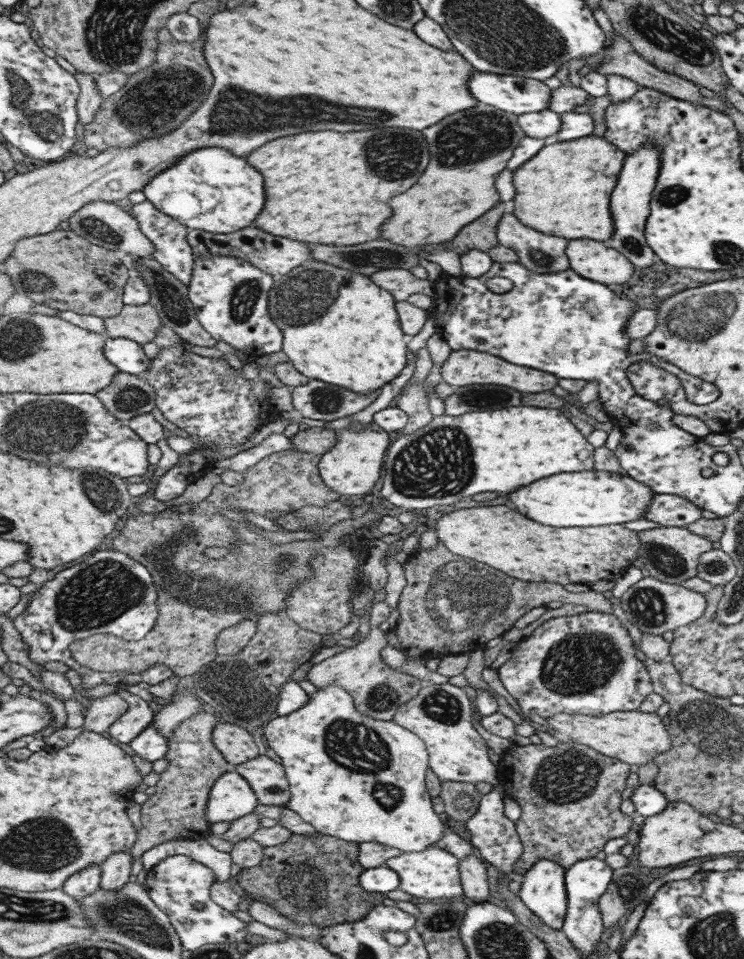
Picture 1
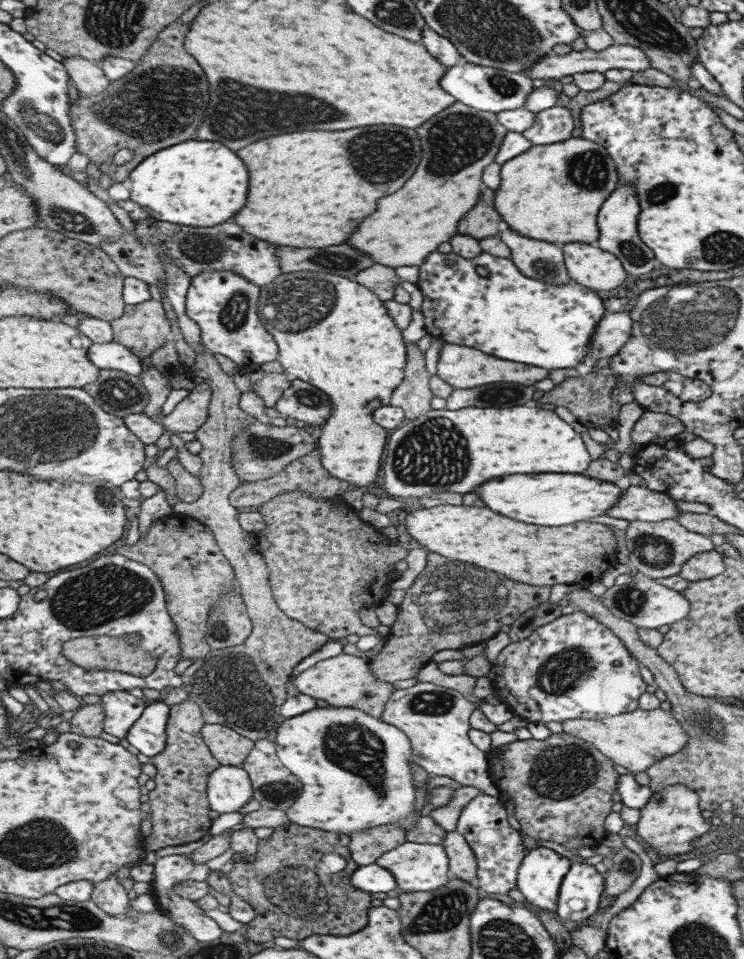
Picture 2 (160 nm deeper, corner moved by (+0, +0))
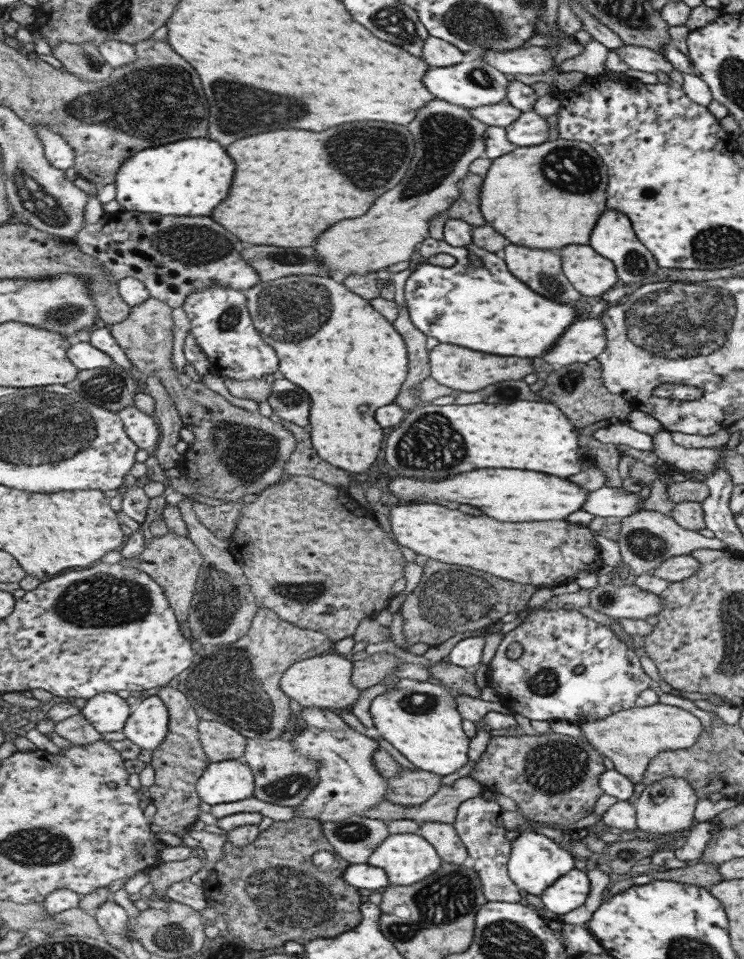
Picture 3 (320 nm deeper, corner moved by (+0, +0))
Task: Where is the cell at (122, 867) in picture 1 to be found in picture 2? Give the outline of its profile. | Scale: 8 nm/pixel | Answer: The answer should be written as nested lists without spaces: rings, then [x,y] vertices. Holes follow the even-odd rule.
[[[115,874],[109,875],[105,881],[92,885],[90,901],[109,916],[126,914],[129,903],[126,891],[121,887]]]

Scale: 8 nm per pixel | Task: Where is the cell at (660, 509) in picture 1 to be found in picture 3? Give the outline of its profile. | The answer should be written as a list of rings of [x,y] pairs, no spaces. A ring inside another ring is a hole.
[[[603,485],[597,490],[588,492],[580,508],[593,516],[601,516],[601,518],[615,516],[622,519],[624,516],[636,513],[639,510],[640,501],[643,502],[639,498],[639,493],[633,495],[622,487],[611,488]]]

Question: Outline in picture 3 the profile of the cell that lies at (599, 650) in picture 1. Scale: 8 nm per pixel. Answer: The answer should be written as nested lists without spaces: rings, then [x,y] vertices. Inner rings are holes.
[[[575,608],[533,609],[522,623],[503,634],[487,667],[487,685],[495,692],[503,711],[520,714],[529,720],[566,720],[575,725],[633,707],[637,695],[652,681],[641,669],[631,647],[619,640],[609,627],[599,625]],[[513,642],[521,644],[522,648],[521,655],[515,659],[505,656],[506,646]]]

